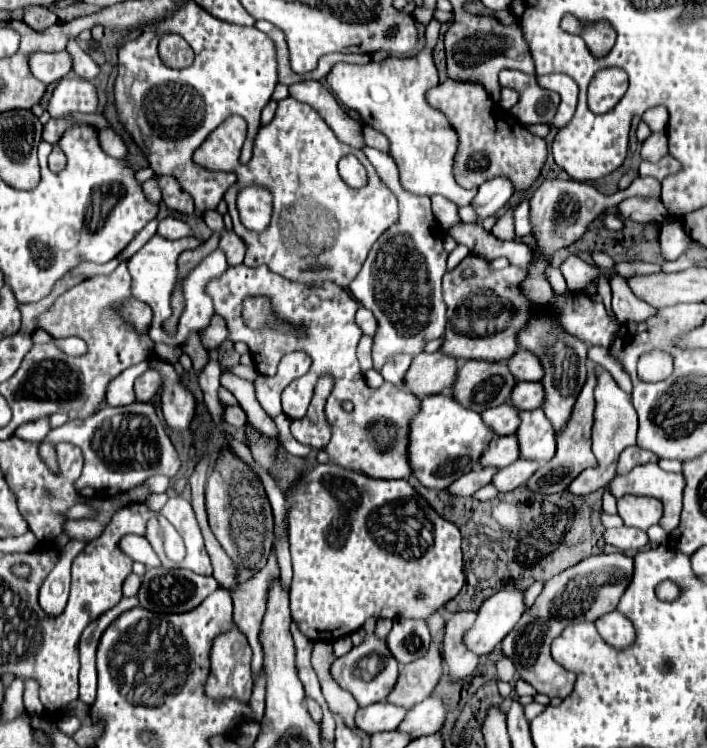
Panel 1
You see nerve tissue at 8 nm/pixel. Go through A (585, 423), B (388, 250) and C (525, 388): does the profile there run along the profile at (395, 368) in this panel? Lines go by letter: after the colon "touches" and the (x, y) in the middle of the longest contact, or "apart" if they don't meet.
A: apart
B: touches (395, 355)
C: apart

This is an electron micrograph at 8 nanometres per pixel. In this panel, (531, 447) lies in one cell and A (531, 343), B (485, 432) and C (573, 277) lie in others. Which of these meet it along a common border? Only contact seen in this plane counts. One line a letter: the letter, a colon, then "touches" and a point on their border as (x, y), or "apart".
A: touches (549, 421)
B: apart
C: apart

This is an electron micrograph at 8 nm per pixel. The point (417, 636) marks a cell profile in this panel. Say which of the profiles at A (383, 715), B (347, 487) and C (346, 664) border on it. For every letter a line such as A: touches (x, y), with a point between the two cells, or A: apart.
A: apart
B: touches (408, 618)
C: touches (390, 653)

